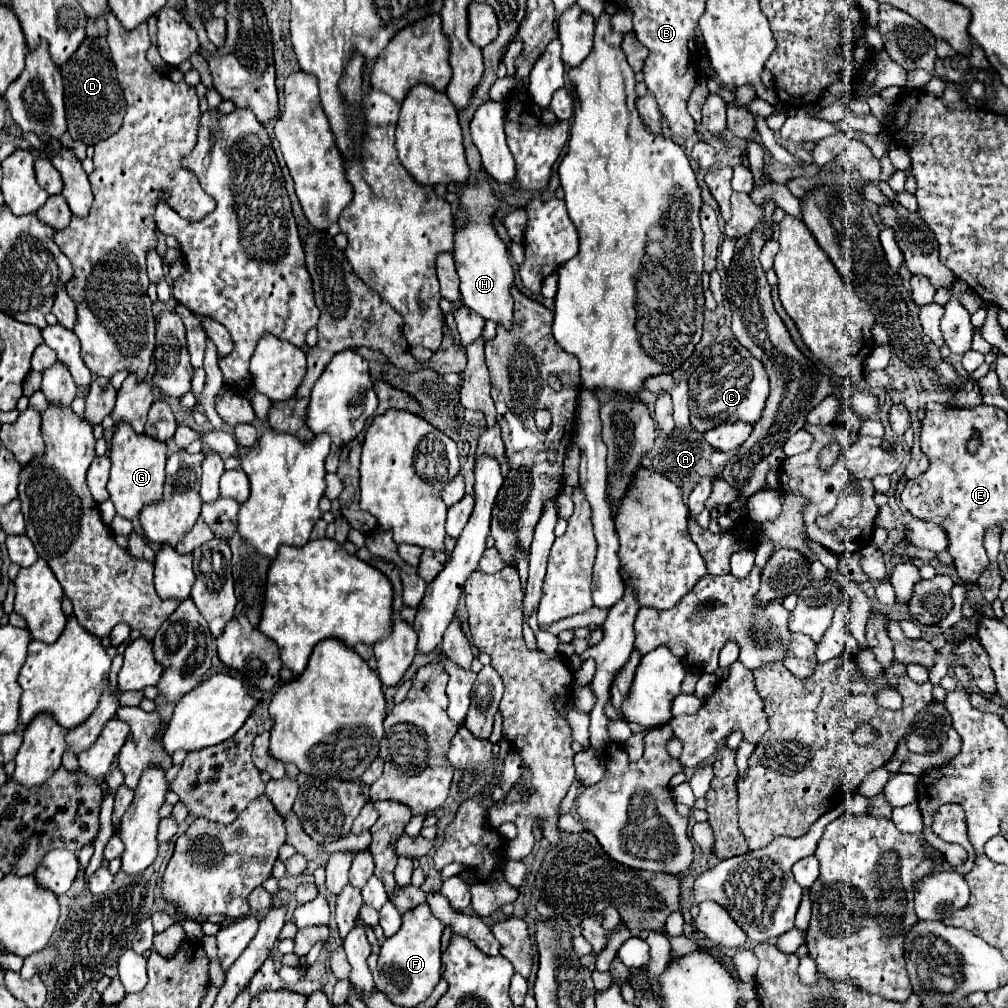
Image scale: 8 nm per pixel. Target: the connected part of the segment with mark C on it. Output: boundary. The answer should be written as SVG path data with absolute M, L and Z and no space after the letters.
M724 340L710 346L706 360L690 376L690 422L698 432L712 430L728 420L742 420L754 424L764 410L768 398L768 376L760 360L752 358L740 342Z

